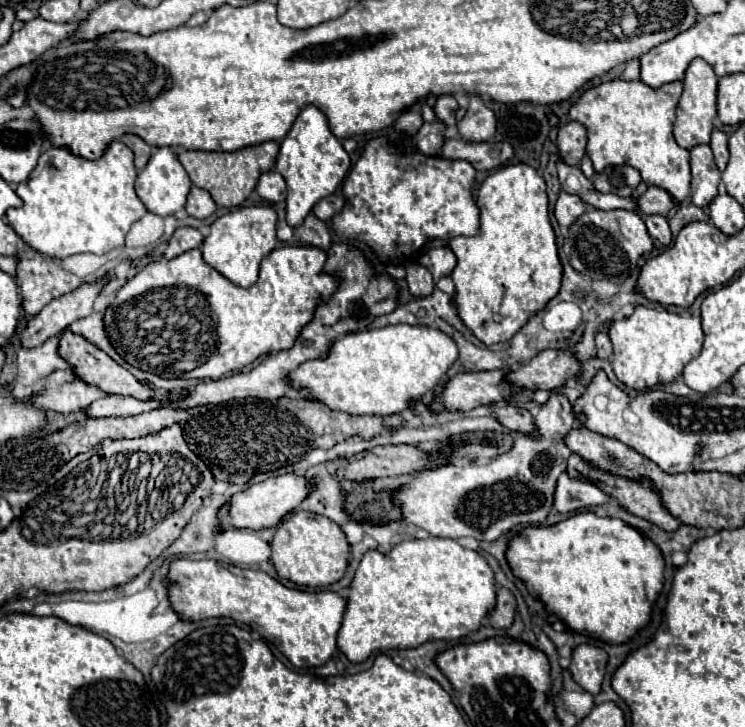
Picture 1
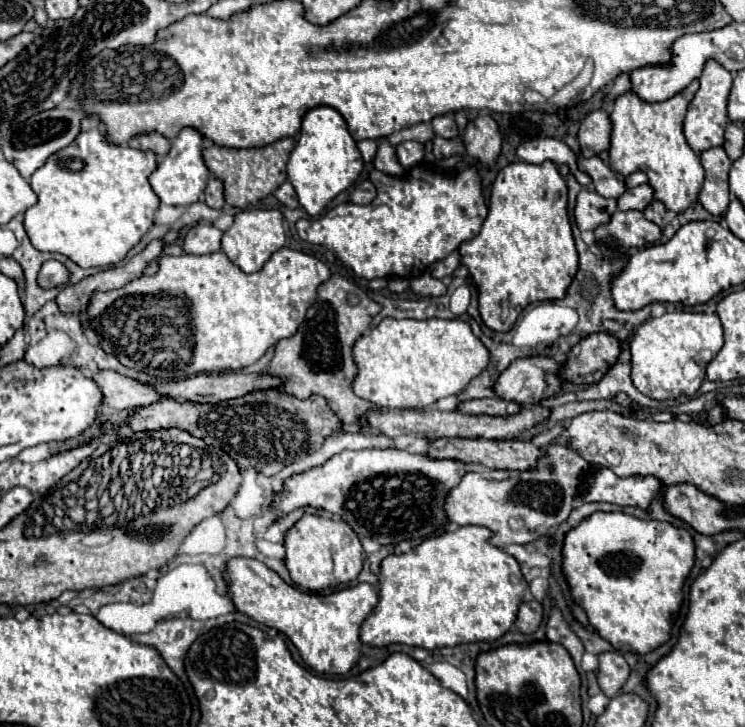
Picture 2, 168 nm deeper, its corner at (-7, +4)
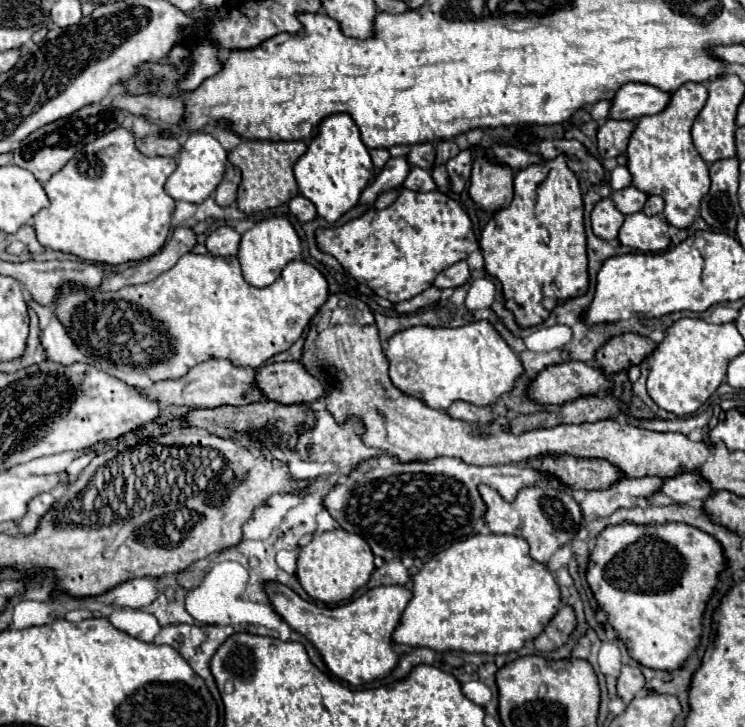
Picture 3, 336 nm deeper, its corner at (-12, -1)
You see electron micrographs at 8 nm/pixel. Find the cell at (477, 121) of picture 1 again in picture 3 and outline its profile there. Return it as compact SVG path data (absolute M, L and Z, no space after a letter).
M474 159L470 177L470 197L472 201L488 213L496 213L508 207L512 199L514 173L508 167L496 167L486 159Z

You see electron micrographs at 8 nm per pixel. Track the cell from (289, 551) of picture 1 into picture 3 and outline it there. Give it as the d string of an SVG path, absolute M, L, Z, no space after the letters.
M344 529L326 531L314 535L304 547L298 557L298 581L302 589L316 601L338 605L340 601L350 599L362 585L368 583L374 571L374 553L370 545L360 539L356 533L348 533Z

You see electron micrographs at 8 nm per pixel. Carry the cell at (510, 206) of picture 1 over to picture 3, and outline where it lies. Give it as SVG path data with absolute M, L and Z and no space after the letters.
M558 155L552 161L526 167L514 175L514 199L506 209L492 215L482 231L480 247L484 251L484 269L502 283L506 307L516 315L516 323L520 327L542 323L558 305L558 301L566 301L588 291L584 201L580 181L568 167L566 155Z

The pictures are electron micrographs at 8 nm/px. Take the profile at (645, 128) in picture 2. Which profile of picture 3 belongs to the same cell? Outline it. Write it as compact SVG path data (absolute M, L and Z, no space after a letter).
M684 83L664 111L638 119L636 131L632 133L628 145L628 169L632 173L632 185L648 195L660 195L664 199L664 219L678 229L688 229L692 225L700 211L700 201L710 189L708 165L696 151L690 137L692 123L702 111L706 99L708 91L702 83Z

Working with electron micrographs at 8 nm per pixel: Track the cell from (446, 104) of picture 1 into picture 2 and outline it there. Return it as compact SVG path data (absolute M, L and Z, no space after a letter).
M441 114L441 116L435 116L431 120L433 124L433 130L437 136L441 138L457 138L459 136L459 128L457 128L457 122L453 118L453 114Z

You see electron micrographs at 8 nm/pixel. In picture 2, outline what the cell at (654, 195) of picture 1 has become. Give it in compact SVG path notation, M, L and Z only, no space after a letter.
M641 184L637 188L627 190L619 200L619 210L645 210L655 200L655 190L649 184Z

